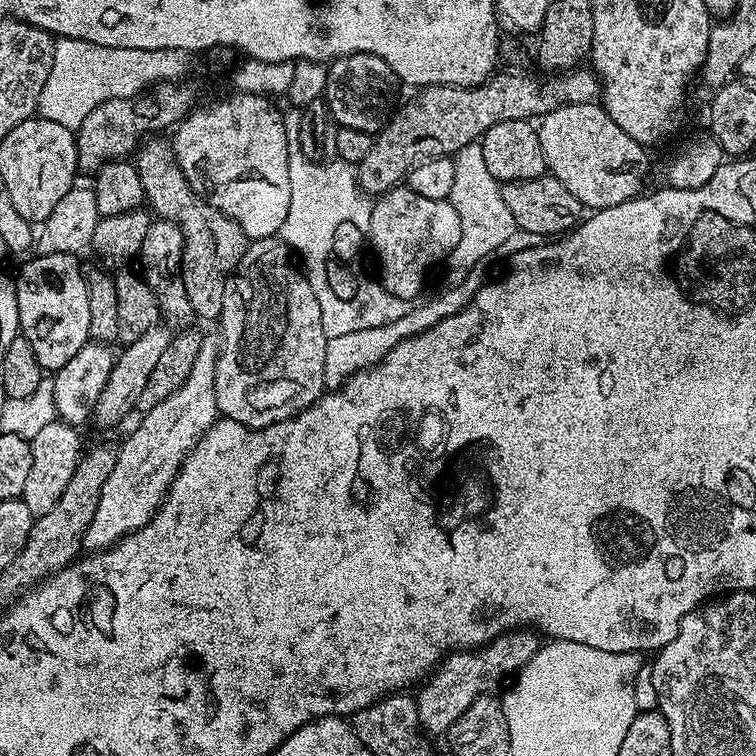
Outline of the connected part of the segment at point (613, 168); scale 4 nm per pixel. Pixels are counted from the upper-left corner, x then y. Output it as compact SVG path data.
M599 103L591 104L567 104L561 108L555 108L539 117L538 131L542 142L542 158L544 167L578 202L582 202L585 209L599 210L618 206L627 200L633 200L635 196L641 195L645 187L644 179L648 176L648 156L645 145L639 144L618 122L610 118L610 114Z

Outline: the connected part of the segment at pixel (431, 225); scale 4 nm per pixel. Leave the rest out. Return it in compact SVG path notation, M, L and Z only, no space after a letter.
M397 186L373 203L366 236L380 263L380 283L395 296L410 302L423 290L428 271L435 264L443 265L464 235L458 210L454 210L451 200L422 198L422 194L414 194L407 186Z

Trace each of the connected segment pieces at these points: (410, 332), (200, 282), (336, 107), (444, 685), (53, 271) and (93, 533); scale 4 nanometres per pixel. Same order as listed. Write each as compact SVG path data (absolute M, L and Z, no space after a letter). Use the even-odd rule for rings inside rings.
M487 260L476 262L471 270L464 275L460 281L449 285L448 289L442 291L438 296L428 299L422 304L415 303L401 318L395 322L388 322L383 326L372 326L367 330L358 330L353 333L331 336L328 339L324 357L325 367L323 380L327 389L338 388L353 376L370 365L378 364L398 344L408 337L416 336L437 325L442 318L453 316L458 310L466 307L474 296L481 289L481 286L488 282Z
M148 138L139 145L138 151L134 156L134 163L138 174L142 178L142 190L144 191L144 199L147 207L151 209L155 215L162 220L172 220L182 230L182 238L184 239L184 253L178 262L178 275L180 281L184 283L186 290L186 298L190 298L190 306L193 313L197 317L205 316L206 319L215 321L222 310L222 298L224 297L224 287L231 276L234 269L238 266L238 262L242 258L242 254L246 254L249 246L249 238L242 230L242 226L238 226L238 222L234 222L226 214L222 214L222 210L218 210L214 206L210 206L204 201L200 195L190 186L190 182L186 182L184 171L176 165L176 153L172 151L172 145L164 138Z
M361 52L333 60L330 66L333 71L341 69L342 72L341 78L332 74L326 78L322 98L328 107L329 117L339 127L376 135L391 119L396 108L396 90L400 87L400 81L393 68L387 66L385 60L377 55Z
M517 628L511 632L503 632L498 638L481 647L449 652L419 685L420 693L415 693L421 729L425 733L433 732L434 735L443 737L448 728L454 726L458 718L462 718L464 711L479 696L491 693L496 690L492 688L498 687L500 683L503 685L509 678L515 677L520 668L526 662L530 662L530 658L534 658L541 646L541 637L535 631Z
M39 254L33 255L33 260L28 260L20 268L20 273L14 276L16 297L18 298L18 318L20 319L20 332L30 342L34 350L34 358L38 358L41 369L49 373L56 373L84 344L89 343L90 337L90 306L86 299L88 281L86 272L80 269L81 257L76 254Z
M215 339L204 340L201 343L198 354L190 366L190 372L186 374L186 382L170 394L162 402L158 402L153 408L147 409L144 416L136 424L136 429L125 438L116 448L116 461L114 470L110 470L110 476L102 485L102 490L98 494L98 506L94 510L94 518L90 518L90 524L84 534L83 547L88 550L103 550L111 548L130 533L138 531L160 508L160 503L164 501L164 496L168 492L168 487L172 485L182 462L188 456L188 452L200 441L202 434L210 430L210 426L218 418L216 411L216 391L214 390L214 374L216 373L216 354L218 344Z

